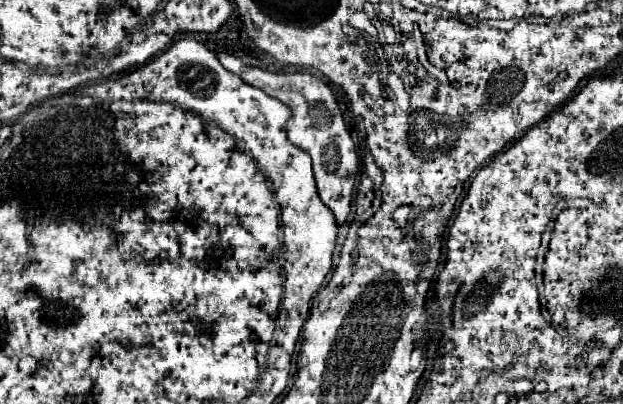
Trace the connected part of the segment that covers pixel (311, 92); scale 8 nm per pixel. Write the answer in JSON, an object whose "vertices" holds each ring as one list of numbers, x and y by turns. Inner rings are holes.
{"vertices":[[223,63,227,69,235,71,245,83,263,89,267,95,283,101,291,111,291,119,285,125,287,137,293,145,307,151,313,159,313,173,317,181,317,193,321,201,335,213,337,223,343,223,349,215,353,183,357,173,357,153,353,139,343,123,343,115,333,97,333,91,319,77,299,71,299,73,271,73,259,67,247,67,241,63]]}

